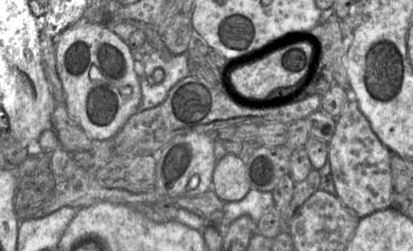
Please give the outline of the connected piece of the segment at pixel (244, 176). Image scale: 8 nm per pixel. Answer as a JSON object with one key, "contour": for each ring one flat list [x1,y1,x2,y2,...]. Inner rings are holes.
{"contour":[[227,153,217,160,211,189,224,202,241,200,251,189,244,158]]}

